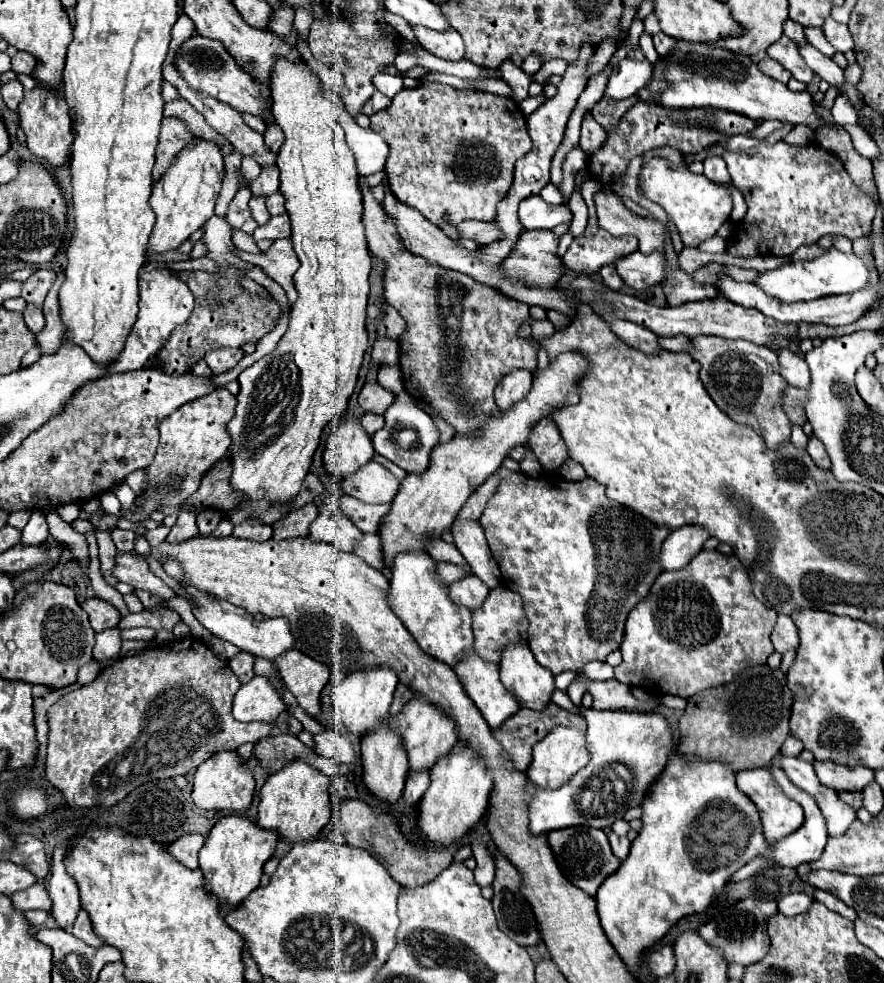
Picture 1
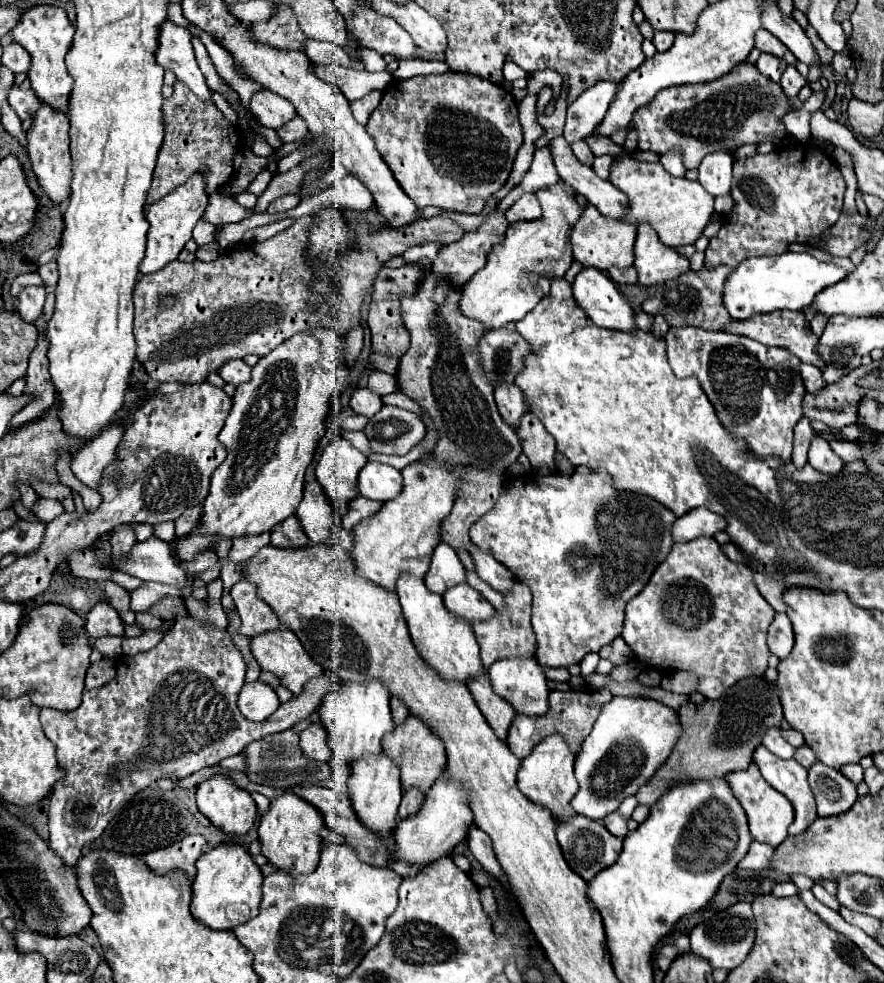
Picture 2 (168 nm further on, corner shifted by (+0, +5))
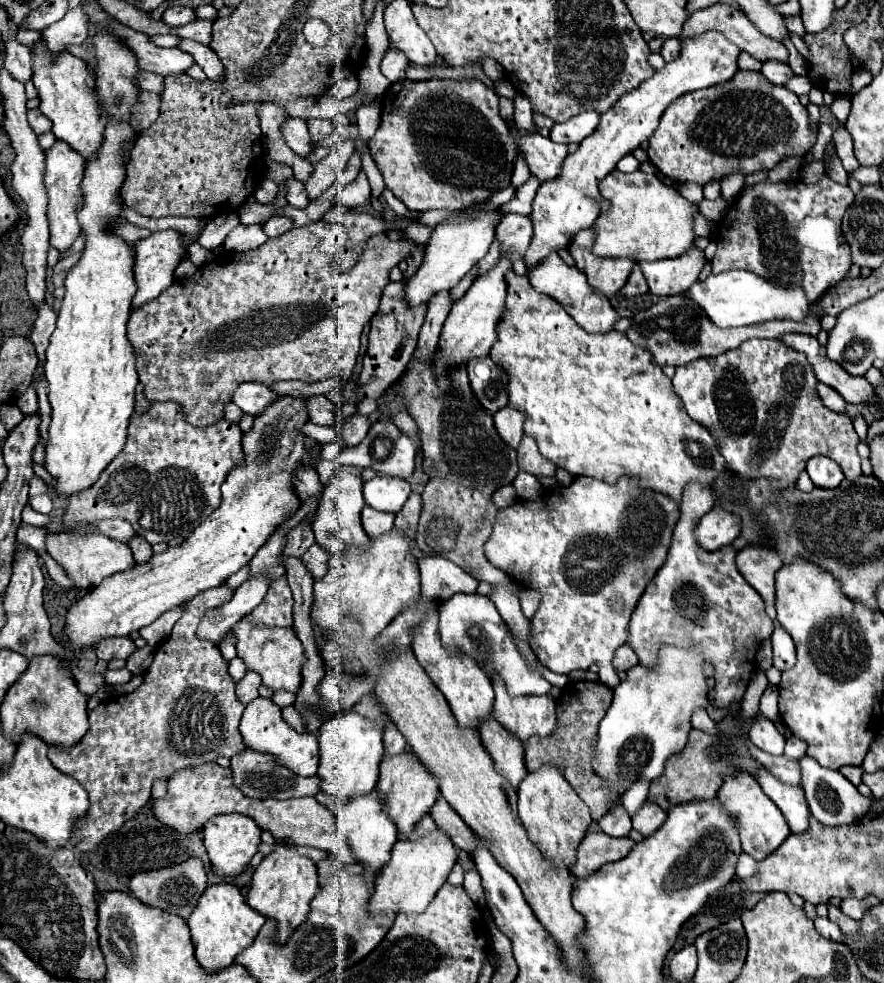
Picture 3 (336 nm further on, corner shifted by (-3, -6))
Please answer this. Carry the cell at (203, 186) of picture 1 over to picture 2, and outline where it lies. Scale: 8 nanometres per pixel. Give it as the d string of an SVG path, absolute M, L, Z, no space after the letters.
M193 174L187 184L179 186L177 190L173 190L171 194L167 194L163 200L151 204L147 208L147 222L149 222L149 232L147 232L147 250L145 250L145 258L139 266L141 274L151 274L161 270L165 264L173 262L179 252L183 250L185 242L191 238L191 232L197 224L197 220L201 220L203 212L207 206L207 194L205 194L205 174Z

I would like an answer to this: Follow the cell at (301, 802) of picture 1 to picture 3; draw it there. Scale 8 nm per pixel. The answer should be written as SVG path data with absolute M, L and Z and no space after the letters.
M274 841L274 851L262 859L252 877L252 887L246 895L250 907L254 907L260 915L272 917L278 921L278 939L284 941L294 927L298 927L310 909L310 901L318 891L318 869L316 863L298 851L290 849L288 841Z

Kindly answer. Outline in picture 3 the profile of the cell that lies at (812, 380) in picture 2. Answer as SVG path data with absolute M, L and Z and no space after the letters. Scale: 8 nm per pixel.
M822 383L816 385L816 391L818 391L822 403L824 403L830 411L836 411L836 413L842 413L842 411L844 411L846 401L840 397L840 393L836 393L834 389L830 389L828 385L822 385Z

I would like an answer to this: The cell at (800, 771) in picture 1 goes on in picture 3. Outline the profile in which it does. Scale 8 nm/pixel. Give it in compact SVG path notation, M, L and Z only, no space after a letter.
M758 717L756 723L752 725L750 729L750 741L760 747L762 751L770 753L770 755L784 755L784 745L786 745L786 739L776 731L774 723L764 719L764 717Z

